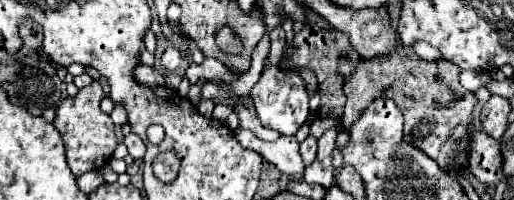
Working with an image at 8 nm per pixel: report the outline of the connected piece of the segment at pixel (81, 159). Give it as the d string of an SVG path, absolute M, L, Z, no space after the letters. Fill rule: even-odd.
M92 82L90 86L82 88L74 98L62 100L62 104L56 108L54 126L60 132L64 144L66 144L66 156L68 166L76 176L82 176L90 170L100 170L108 164L112 158L114 148L118 146L114 132L112 118L100 110L100 100L104 98L104 92L98 82ZM112 130L112 132L110 132Z

